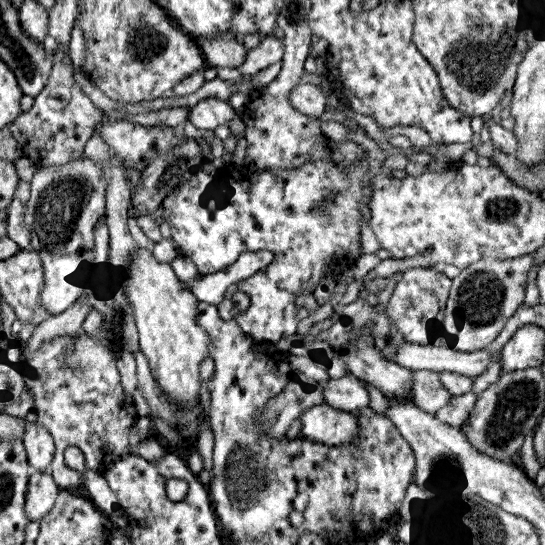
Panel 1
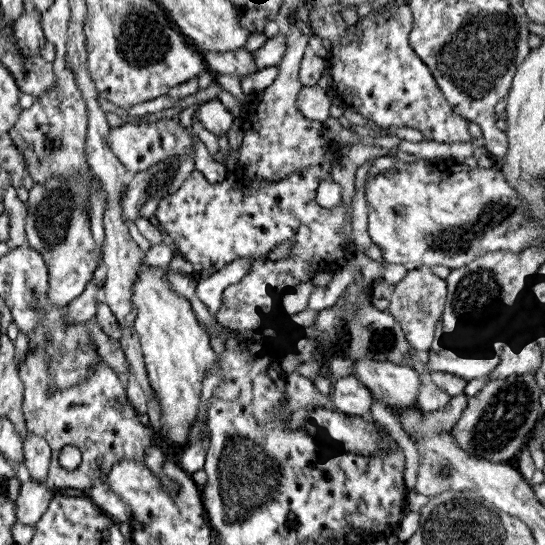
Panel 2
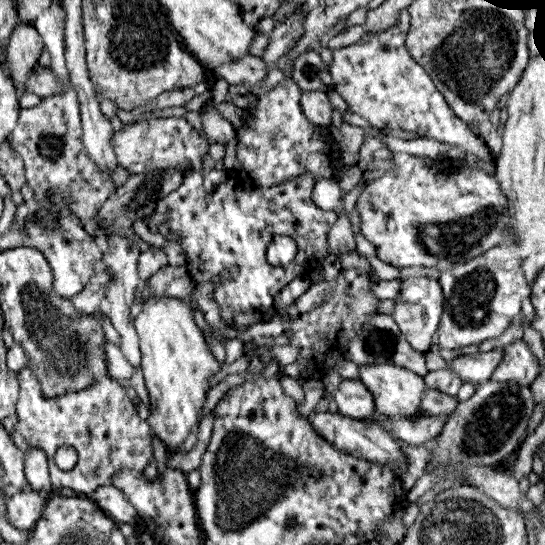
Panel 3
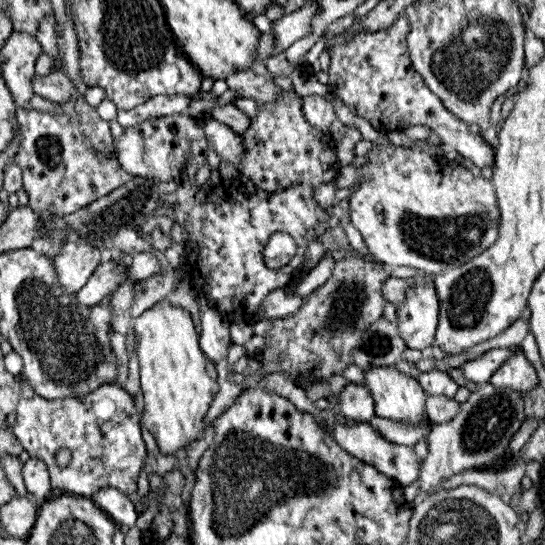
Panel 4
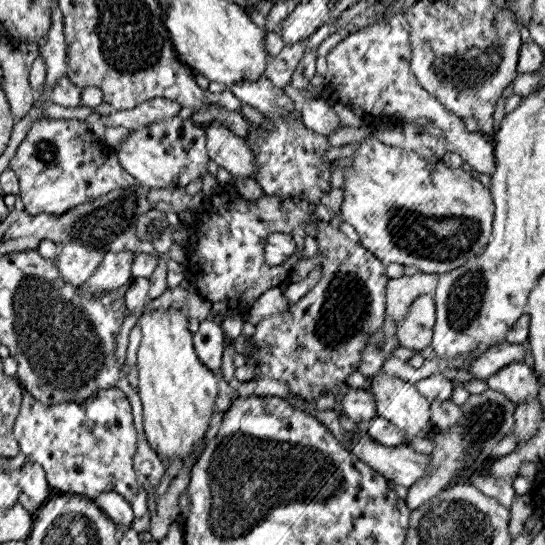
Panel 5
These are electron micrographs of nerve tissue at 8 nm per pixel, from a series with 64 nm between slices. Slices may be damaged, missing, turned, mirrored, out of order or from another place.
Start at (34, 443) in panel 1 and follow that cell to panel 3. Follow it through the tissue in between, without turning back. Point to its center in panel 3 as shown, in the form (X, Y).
(35, 465)

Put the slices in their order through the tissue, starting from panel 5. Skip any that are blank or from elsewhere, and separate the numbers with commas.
5, 4, 3, 2, 1

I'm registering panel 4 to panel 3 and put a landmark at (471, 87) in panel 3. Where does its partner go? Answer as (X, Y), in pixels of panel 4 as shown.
(471, 87)

